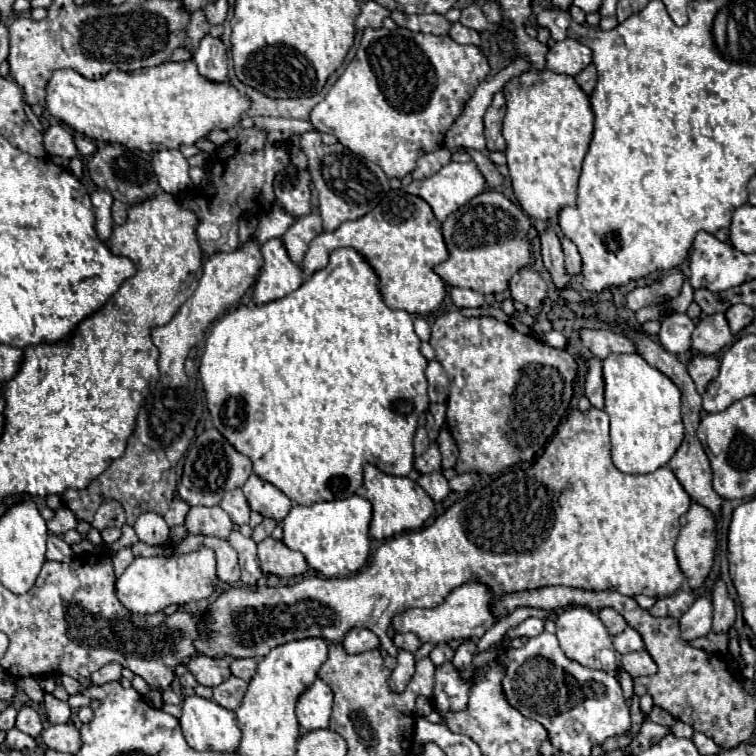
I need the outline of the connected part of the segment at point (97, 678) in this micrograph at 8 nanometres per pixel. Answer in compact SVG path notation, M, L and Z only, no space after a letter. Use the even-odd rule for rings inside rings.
M112 661L108 665L104 665L100 671L96 671L92 675L92 685L104 685L104 683L110 683L110 681L118 681L122 677L122 665Z

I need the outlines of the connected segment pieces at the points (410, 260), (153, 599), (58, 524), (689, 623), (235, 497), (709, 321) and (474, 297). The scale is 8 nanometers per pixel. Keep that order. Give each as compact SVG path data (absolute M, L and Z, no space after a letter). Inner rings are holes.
M398 189L396 193L388 193L370 213L366 213L364 217L356 219L356 221L346 221L342 223L336 231L330 233L320 233L312 243L310 249L302 261L302 269L306 275L312 275L314 271L322 269L328 265L328 257L334 249L340 247L354 247L358 249L368 261L370 265L376 269L378 277L380 277L380 291L384 297L384 303L390 309L402 309L414 315L428 315L432 311L436 311L440 307L440 303L446 297L446 285L444 281L434 273L434 267L444 263L448 259L448 249L442 237L442 227L438 223L438 219L432 213L432 207L416 195L406 193L404 189Z
M202 547L190 553L172 553L172 555L152 555L136 557L128 569L116 581L118 601L132 613L158 613L168 605L184 605L190 601L208 599L218 587L216 577L216 555L212 549Z
M64 505L60 509L56 509L54 519L48 521L48 529L76 529L76 525L78 525L78 521L76 521L74 513Z
M706 597L694 601L694 605L680 617L680 637L690 641L704 637L712 629L712 603Z
M232 489L230 493L226 493L224 499L220 501L220 507L230 515L230 519L236 525L246 525L250 519L250 505L242 489Z
M724 313L706 315L696 323L696 329L692 333L692 347L704 355L716 355L724 347L732 345L732 341L734 335L730 333Z
M454 287L450 291L450 297L454 301L456 307L482 307L484 305L484 295L476 293L472 289L462 289L462 287Z

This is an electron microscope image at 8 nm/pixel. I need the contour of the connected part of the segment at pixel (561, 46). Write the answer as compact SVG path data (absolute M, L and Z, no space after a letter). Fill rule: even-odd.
M572 37L556 43L546 57L546 69L566 75L576 75L590 63L592 63L592 49Z

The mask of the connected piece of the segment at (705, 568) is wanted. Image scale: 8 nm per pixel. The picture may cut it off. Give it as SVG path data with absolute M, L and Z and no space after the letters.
M692 503L680 517L680 535L676 541L676 557L686 575L690 589L704 583L714 563L716 549L716 519L710 509Z

